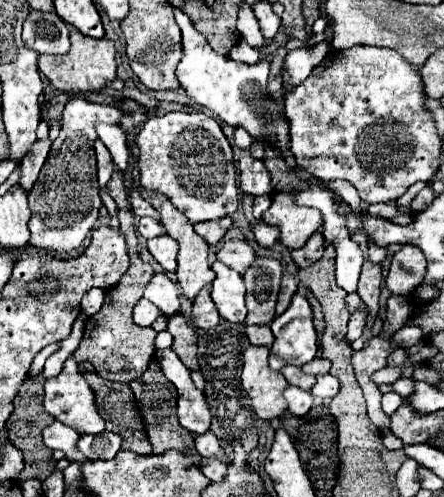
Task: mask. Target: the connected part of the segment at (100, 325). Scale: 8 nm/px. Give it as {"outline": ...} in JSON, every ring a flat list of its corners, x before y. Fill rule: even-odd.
{"outline":[[114,165,114,173,112,179,108,183,110,195,112,199,118,203,118,219,120,219,120,231,126,237,126,247,130,253,130,269,122,275,122,279,118,281,118,285,110,287,104,299,102,309,86,319,86,329,84,329,84,339,80,341,78,349,74,351,74,359,80,361,90,361,96,369,96,373,102,379,108,381,118,381,118,383,130,383,134,379,138,379,150,365,152,357,154,357,154,337,156,331,148,329,148,327,140,327,132,321,132,309,138,303,138,299,142,299,144,293,144,285,150,281,152,277,152,267,148,263,144,263,138,257,138,231,136,231,136,217,130,211,130,203,128,203,128,193,124,187,124,173]]}

